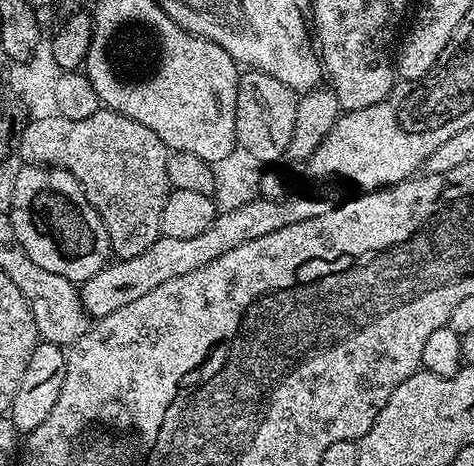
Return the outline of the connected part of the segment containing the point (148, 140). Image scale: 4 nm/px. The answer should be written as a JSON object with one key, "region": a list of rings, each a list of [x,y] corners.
{"region":[[[100,109],[92,113],[92,117],[84,117],[81,121],[68,121],[68,117],[63,115],[49,114],[23,129],[22,136],[18,139],[21,162],[26,165],[59,167],[72,173],[72,177],[84,189],[92,209],[100,213],[104,229],[108,229],[111,252],[118,259],[140,257],[140,253],[144,253],[144,249],[148,249],[162,235],[164,205],[172,190],[168,181],[170,151],[166,143],[160,141],[160,137],[156,137],[152,129],[140,125],[140,121],[132,121],[130,117],[124,117],[124,113],[109,109]]]}

